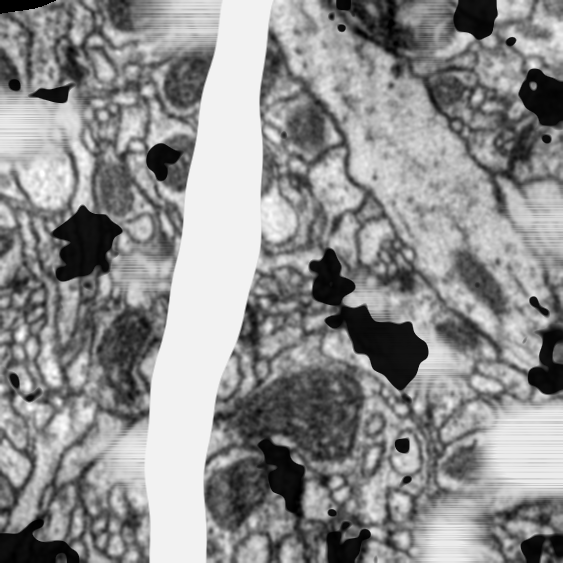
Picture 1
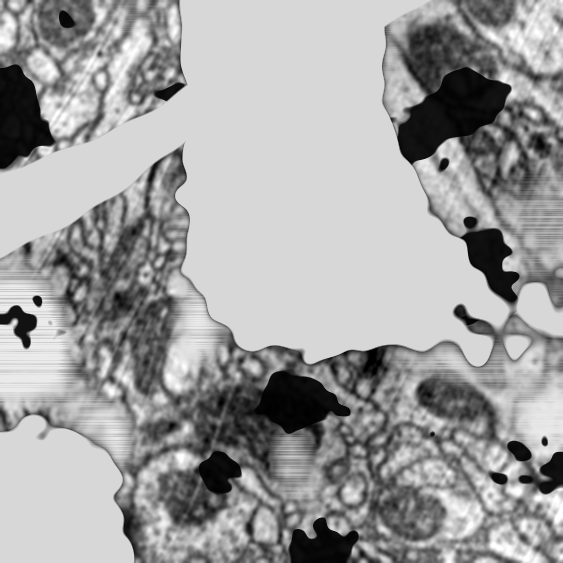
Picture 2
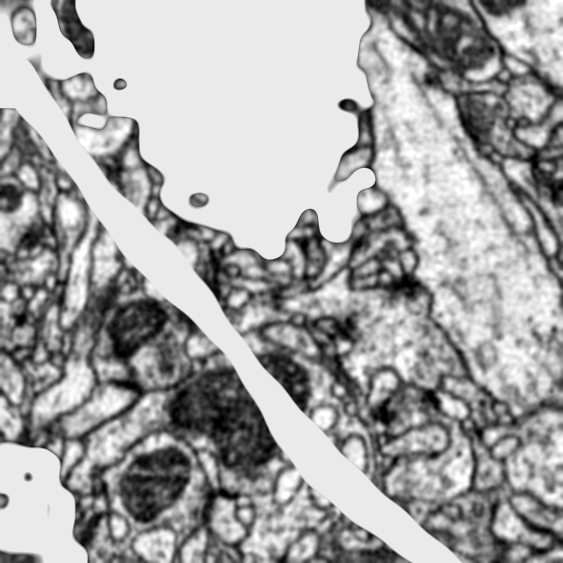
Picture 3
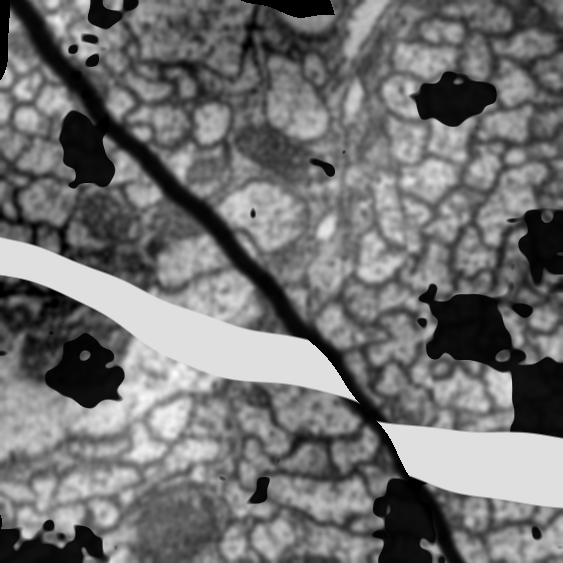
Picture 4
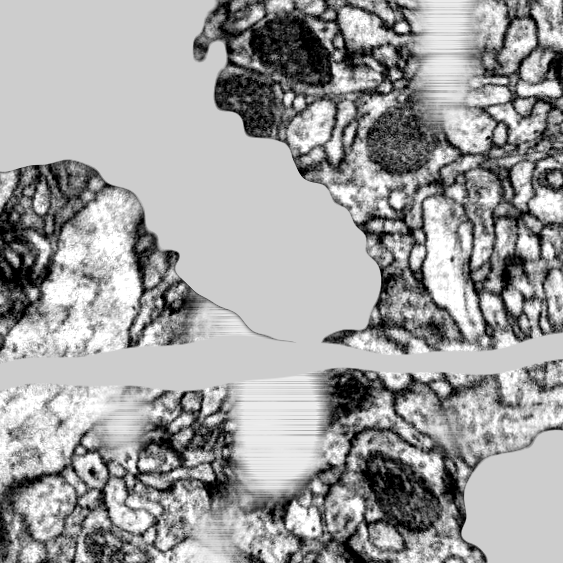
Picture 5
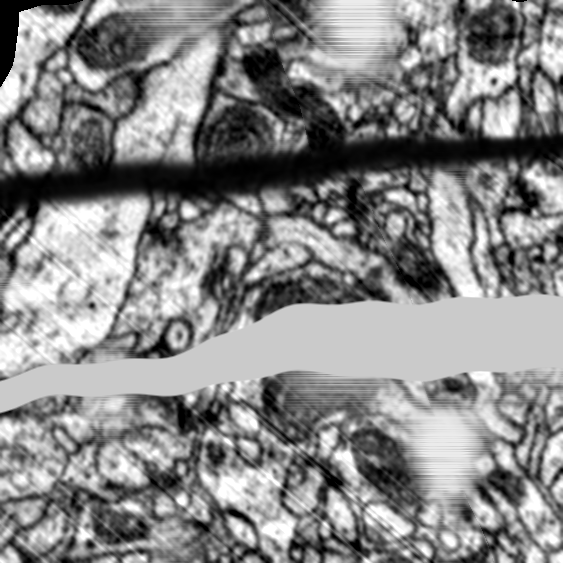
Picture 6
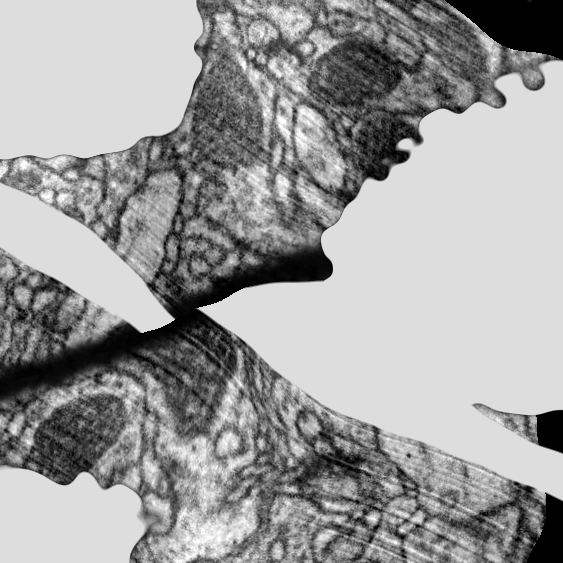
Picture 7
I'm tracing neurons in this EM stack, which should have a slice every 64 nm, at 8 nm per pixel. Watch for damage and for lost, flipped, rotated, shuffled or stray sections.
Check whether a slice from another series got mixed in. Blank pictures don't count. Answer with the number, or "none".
4

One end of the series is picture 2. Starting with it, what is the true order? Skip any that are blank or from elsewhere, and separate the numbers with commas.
2, 1, 3, 6, 7, 5

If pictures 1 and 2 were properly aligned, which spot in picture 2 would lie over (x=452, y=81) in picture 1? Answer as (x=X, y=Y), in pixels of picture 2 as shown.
(x=484, y=137)

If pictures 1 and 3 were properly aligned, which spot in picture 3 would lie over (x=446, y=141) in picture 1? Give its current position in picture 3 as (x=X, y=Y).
(x=477, y=158)

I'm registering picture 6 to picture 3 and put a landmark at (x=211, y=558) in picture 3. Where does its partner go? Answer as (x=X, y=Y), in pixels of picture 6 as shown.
(x=324, y=527)

